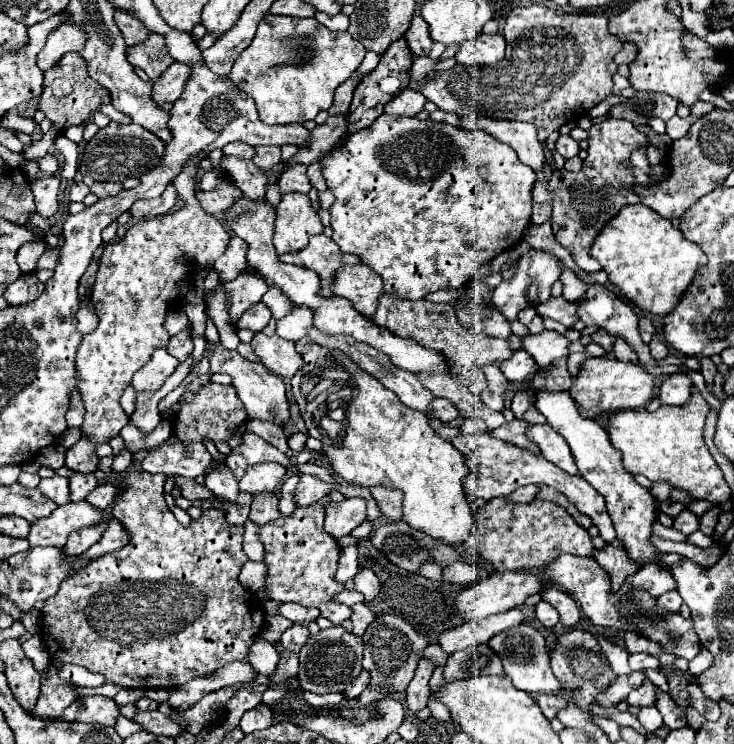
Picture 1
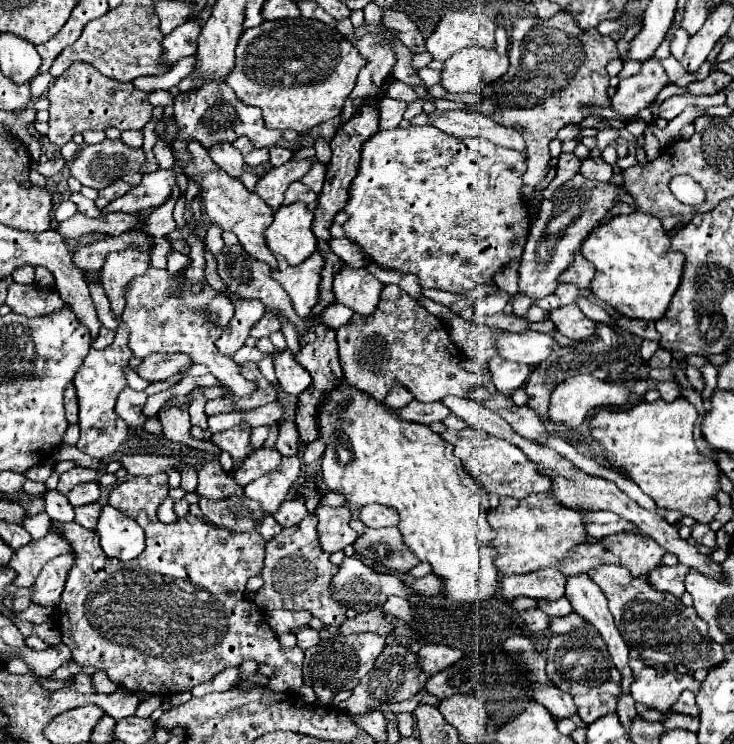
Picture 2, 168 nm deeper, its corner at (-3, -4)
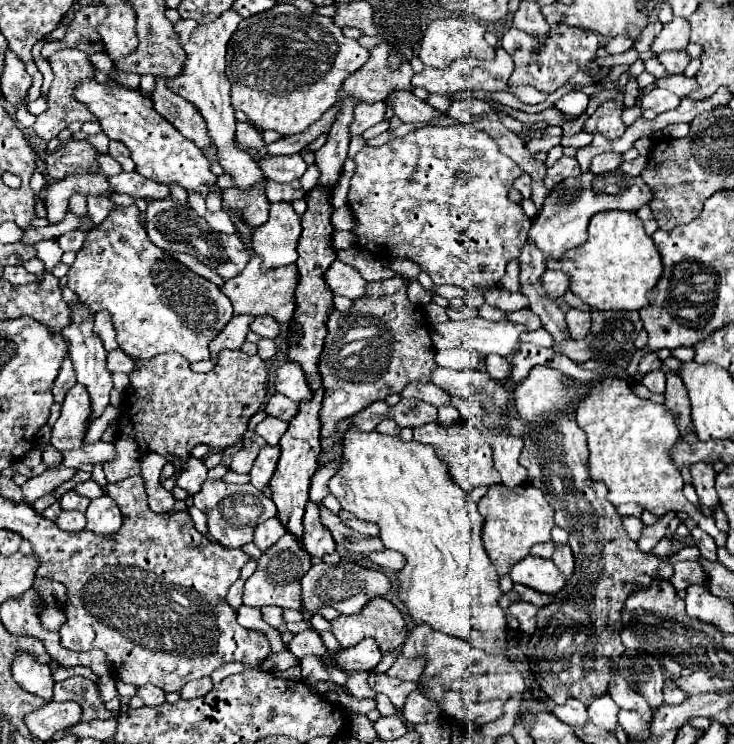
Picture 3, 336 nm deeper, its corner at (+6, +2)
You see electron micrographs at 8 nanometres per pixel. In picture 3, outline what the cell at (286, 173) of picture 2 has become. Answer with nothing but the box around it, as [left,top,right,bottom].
[223,183,269,229]

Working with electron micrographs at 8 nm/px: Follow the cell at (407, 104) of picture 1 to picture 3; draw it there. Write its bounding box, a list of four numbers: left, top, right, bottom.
[349,103,385,135]

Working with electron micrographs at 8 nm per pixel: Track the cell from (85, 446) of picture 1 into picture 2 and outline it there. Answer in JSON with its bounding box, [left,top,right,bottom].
[58,467,98,493]

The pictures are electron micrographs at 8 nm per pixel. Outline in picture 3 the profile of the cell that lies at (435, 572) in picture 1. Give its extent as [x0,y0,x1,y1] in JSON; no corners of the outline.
[365,549,403,571]

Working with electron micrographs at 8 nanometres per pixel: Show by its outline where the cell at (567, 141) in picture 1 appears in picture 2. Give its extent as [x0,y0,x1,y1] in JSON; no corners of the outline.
[548,153,580,189]

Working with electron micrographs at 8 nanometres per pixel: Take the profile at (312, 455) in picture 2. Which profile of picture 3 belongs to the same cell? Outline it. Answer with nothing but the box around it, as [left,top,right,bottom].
[319,275,437,439]

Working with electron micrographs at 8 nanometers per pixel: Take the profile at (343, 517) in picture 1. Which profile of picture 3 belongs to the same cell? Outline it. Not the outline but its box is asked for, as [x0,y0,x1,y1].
[303,501,335,557]

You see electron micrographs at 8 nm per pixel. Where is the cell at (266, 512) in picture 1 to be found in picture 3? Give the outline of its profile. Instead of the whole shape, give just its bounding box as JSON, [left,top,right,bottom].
[251,445,281,489]

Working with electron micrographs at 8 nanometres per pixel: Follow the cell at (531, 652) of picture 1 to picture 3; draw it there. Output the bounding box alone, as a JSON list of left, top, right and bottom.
[553,699,589,727]

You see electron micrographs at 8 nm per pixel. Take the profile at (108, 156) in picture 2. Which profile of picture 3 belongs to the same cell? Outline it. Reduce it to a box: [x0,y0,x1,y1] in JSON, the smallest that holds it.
[45,141,99,179]

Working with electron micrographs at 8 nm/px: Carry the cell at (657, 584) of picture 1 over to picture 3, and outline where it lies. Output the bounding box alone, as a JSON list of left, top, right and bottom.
[671,561,707,591]

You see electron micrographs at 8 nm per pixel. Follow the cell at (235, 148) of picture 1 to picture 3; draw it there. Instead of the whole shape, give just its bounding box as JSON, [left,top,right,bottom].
[235,123,265,151]

